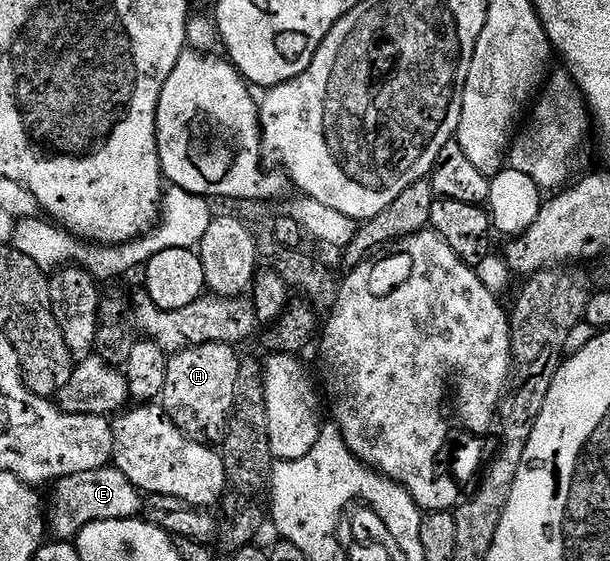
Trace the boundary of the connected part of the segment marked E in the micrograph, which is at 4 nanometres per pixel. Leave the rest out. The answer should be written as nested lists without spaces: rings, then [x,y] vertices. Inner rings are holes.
[[[107,465],[100,470],[88,471],[87,474],[72,475],[61,478],[53,487],[54,511],[49,511],[48,526],[58,540],[70,540],[82,531],[85,526],[100,520],[116,520],[117,518],[132,518],[139,513],[138,497],[140,491],[113,465]]]

